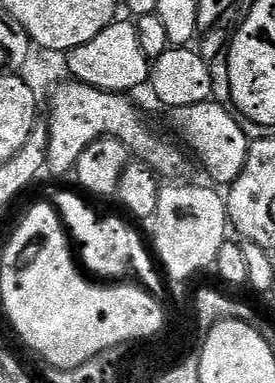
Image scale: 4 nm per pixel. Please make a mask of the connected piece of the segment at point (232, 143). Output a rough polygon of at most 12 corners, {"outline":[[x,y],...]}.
{"outline":[[210,100],[173,110],[174,128],[209,173],[232,186],[251,141]]}

